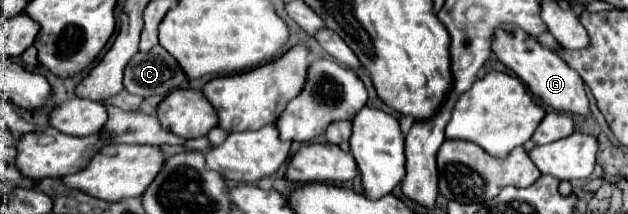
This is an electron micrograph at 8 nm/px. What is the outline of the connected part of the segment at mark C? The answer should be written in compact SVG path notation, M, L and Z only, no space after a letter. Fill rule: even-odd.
M161 45L147 53L137 53L125 67L123 85L129 93L139 97L165 95L187 83L187 75L179 63Z

